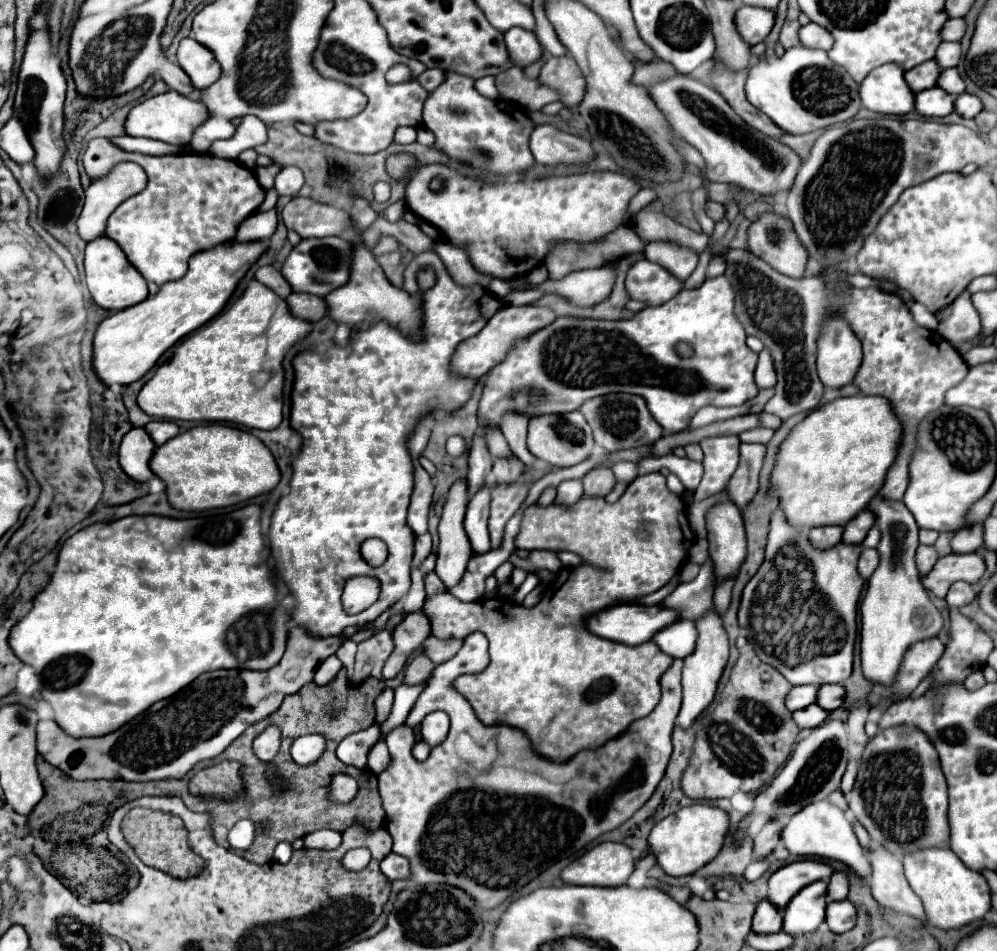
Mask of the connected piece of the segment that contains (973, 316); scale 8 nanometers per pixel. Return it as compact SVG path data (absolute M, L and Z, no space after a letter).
M965 290L953 302L953 314L939 324L939 336L943 336L955 350L963 342L977 342L981 336L979 314L971 304L971 294Z

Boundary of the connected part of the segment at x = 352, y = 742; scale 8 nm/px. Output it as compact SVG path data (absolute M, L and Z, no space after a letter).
M377 724L369 726L367 730L361 730L357 734L351 734L347 736L339 748L337 748L337 756L345 762L345 764L353 764L353 766L361 766L365 768L367 766L367 752L371 748L373 742L377 742L377 736L379 736L379 730L377 730Z

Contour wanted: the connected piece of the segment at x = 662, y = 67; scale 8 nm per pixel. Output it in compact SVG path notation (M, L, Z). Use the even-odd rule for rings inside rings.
M657 60L655 64L643 64L643 66L635 68L635 74L633 74L631 80L635 80L635 84L639 84L639 86L647 86L649 88L651 84L663 80L665 76L669 78L673 72L675 72L673 66L669 66L663 60Z

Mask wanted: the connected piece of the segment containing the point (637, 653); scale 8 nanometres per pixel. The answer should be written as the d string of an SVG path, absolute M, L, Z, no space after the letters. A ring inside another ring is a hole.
M659 472L637 476L615 504L607 504L603 498L583 496L579 504L571 508L563 508L559 504L551 504L547 508L537 504L529 506L523 514L521 532L515 540L517 549L569 550L581 556L583 564L573 568L571 576L561 580L559 588L557 582L553 582L533 608L525 608L499 596L477 602L461 602L453 594L435 594L427 598L427 616L433 620L431 624L435 624L435 636L441 640L463 640L471 632L483 632L489 640L489 666L481 674L459 676L455 680L455 688L469 700L483 724L511 724L521 728L531 736L537 752L549 760L561 762L579 750L603 746L607 740L625 732L631 722L653 712L661 700L659 680L671 666L673 658L665 656L655 642L625 646L593 636L585 628L585 620L603 608L629 602L635 604L641 596L663 588L687 560L693 542L695 534L687 522L685 500L667 488L665 476Z

